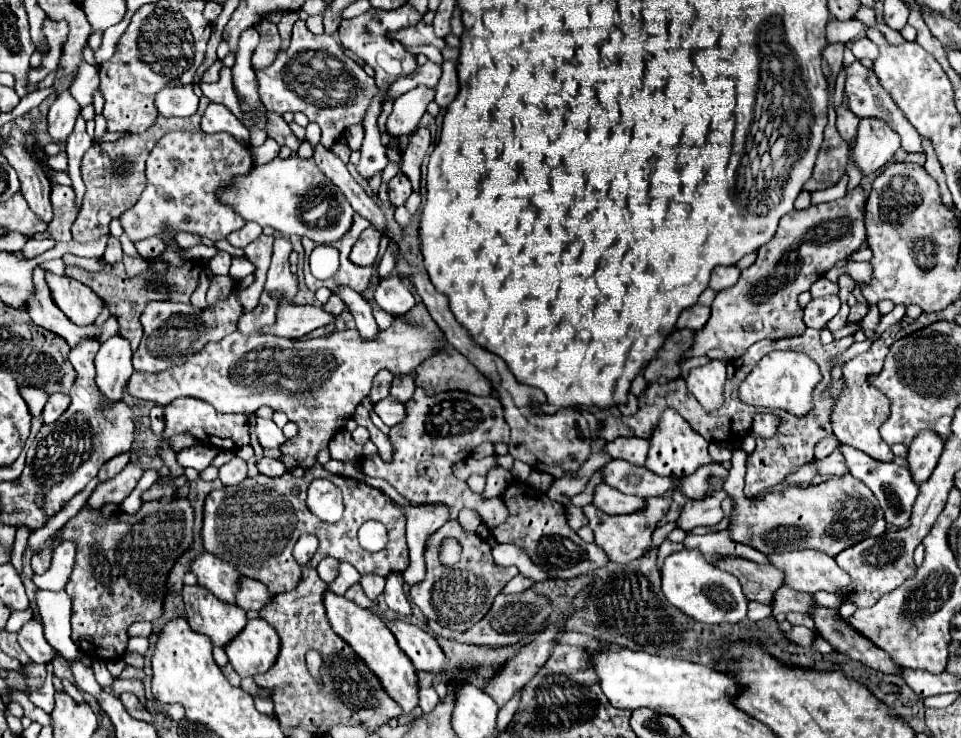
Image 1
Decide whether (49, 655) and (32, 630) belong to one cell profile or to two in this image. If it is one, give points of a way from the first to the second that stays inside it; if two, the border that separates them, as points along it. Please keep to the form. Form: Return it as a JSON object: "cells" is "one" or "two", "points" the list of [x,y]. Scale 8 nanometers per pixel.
{"cells":"one","points":[[39,643]]}

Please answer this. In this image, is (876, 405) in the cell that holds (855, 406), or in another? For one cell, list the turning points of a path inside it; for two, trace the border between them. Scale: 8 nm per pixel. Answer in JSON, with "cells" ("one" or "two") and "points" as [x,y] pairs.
{"cells":"one","points":[[866,407]]}

